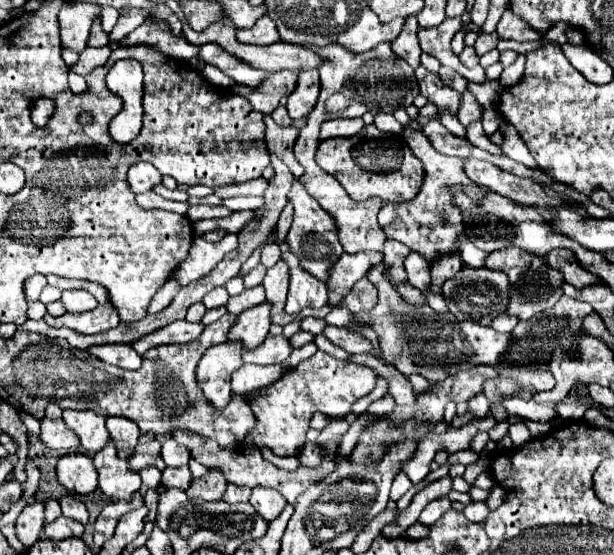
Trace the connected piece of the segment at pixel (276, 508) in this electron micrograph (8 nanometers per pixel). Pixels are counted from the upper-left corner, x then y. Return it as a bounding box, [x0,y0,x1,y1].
[249,487,287,521]

